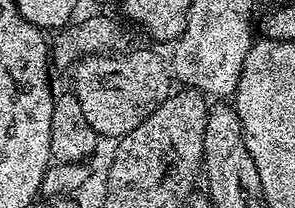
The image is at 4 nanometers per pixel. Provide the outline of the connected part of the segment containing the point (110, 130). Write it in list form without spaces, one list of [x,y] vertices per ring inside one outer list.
[[[136,52],[133,56],[120,56],[124,54],[101,54],[99,56],[85,56],[83,60],[75,65],[74,71],[71,73],[72,84],[70,84],[71,91],[76,93],[78,102],[82,102],[82,111],[86,113],[86,122],[90,122],[90,126],[95,130],[97,137],[104,138],[104,136],[113,136],[119,138],[124,136],[128,131],[134,130],[140,122],[142,122],[150,113],[152,109],[158,104],[161,99],[162,93],[160,91],[164,88],[164,68],[166,72],[166,64],[159,60],[152,52]]]

